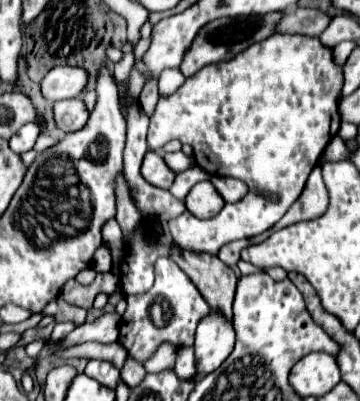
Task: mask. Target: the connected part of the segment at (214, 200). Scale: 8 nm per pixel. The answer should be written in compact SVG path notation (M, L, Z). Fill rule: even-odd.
M210 181L196 183L186 195L186 209L198 219L210 219L224 207L224 199Z

